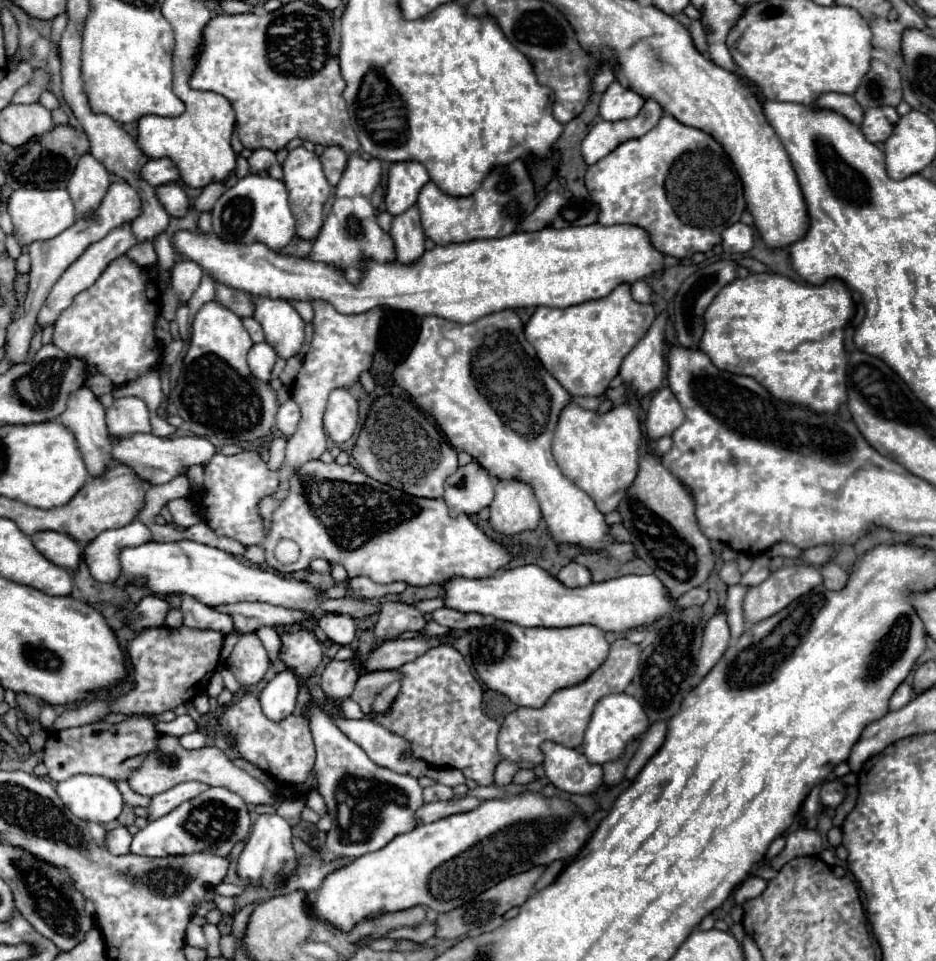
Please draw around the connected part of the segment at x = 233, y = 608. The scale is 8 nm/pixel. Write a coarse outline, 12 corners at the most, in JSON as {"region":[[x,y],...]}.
{"region":[[233,603],[213,609],[231,615],[235,631],[305,621],[301,611],[269,603]]}

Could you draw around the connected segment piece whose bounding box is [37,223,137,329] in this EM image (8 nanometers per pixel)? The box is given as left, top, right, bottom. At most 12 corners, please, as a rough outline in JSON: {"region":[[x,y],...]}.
{"region":[[131,223],[89,245],[53,285],[37,325],[45,329],[135,243]]}

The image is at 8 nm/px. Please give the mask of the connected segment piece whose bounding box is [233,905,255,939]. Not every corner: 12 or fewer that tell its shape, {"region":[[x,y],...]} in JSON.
{"region":[[255,905],[233,915],[233,935],[243,939]]}

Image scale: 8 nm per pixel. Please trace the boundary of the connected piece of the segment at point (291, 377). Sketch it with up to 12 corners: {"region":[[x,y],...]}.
{"region":[[295,355],[287,361],[279,379],[283,385],[289,385],[295,381],[303,357]]}

